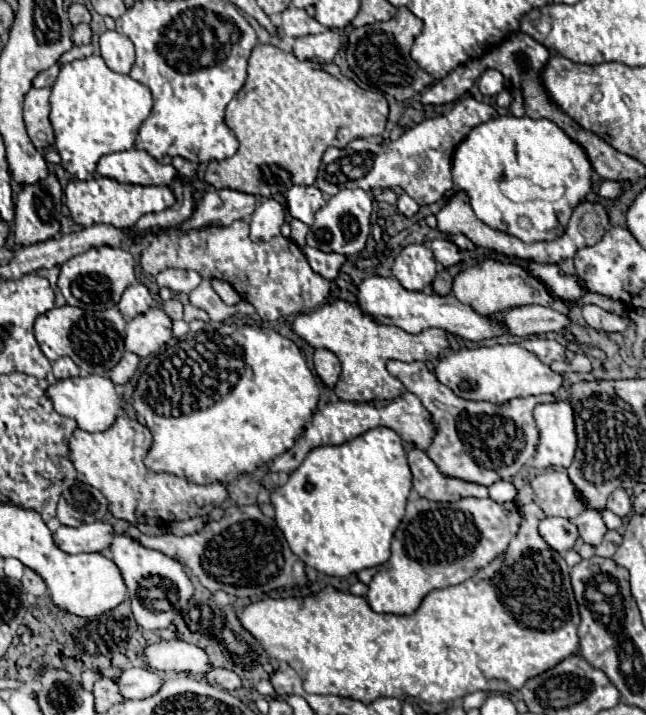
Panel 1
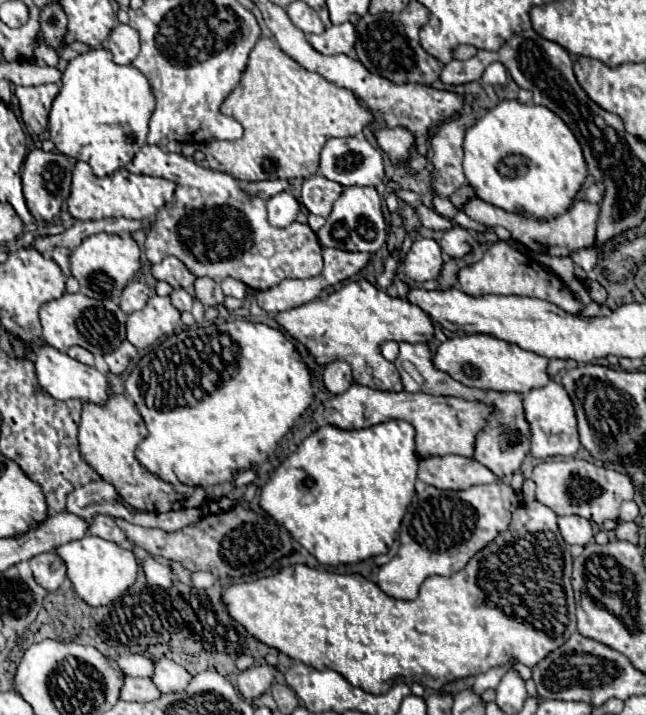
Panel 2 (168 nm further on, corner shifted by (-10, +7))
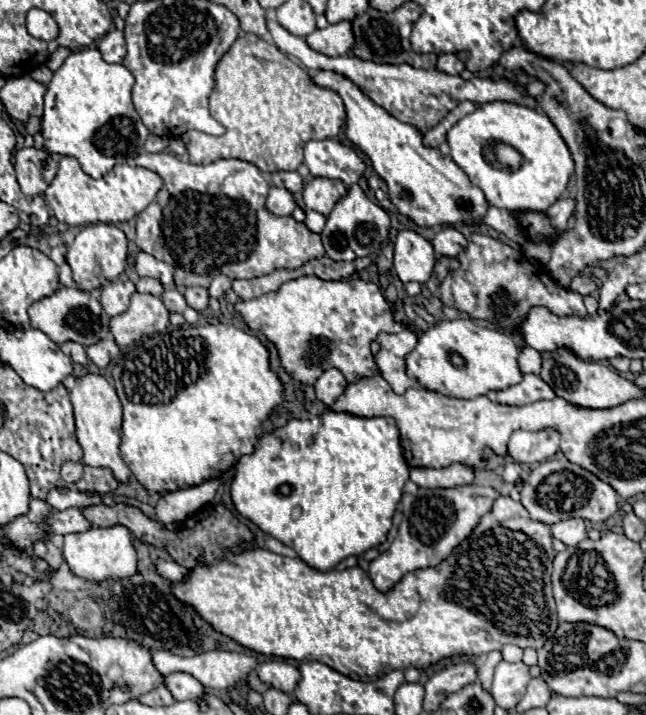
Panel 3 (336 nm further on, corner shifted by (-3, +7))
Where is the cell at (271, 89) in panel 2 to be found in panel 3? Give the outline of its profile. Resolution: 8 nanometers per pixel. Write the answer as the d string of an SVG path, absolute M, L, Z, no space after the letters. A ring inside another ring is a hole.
M242 33L232 49L222 57L216 69L216 87L210 95L210 115L226 127L226 133L222 137L196 131L184 133L182 141L190 153L190 161L206 165L218 159L242 159L254 163L262 173L296 171L304 163L304 145L308 141L332 139L346 123L344 103L334 89L316 85L304 67L296 65L272 43L266 43L254 33Z

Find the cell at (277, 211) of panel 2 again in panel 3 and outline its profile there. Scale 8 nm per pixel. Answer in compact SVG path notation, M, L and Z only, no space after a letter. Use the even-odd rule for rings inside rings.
M270 189L266 199L266 209L276 217L288 217L296 209L296 203L288 189Z

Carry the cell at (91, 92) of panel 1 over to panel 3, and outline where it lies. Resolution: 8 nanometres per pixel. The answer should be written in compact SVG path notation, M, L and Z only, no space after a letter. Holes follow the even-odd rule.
M88 47L68 55L62 67L54 71L54 77L48 83L48 91L44 95L44 115L40 129L44 137L44 147L50 153L76 157L84 173L88 173L94 179L104 177L120 163L130 163L138 153L144 151L144 143L150 135L132 105L132 87L134 75L124 65L106 63L96 47Z

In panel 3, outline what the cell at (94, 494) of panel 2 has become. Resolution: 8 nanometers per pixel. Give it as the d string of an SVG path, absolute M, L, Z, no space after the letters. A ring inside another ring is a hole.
M52 489L48 493L46 503L58 511L70 509L70 507L78 507L78 509L86 509L92 505L100 505L102 497L98 493L84 493L78 489Z

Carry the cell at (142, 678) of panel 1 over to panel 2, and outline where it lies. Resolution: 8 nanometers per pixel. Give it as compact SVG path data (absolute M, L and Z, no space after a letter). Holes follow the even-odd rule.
M161 659L155 663L155 675L153 675L155 685L159 687L161 693L177 693L183 691L189 681L191 681L191 673L185 671L181 665Z

